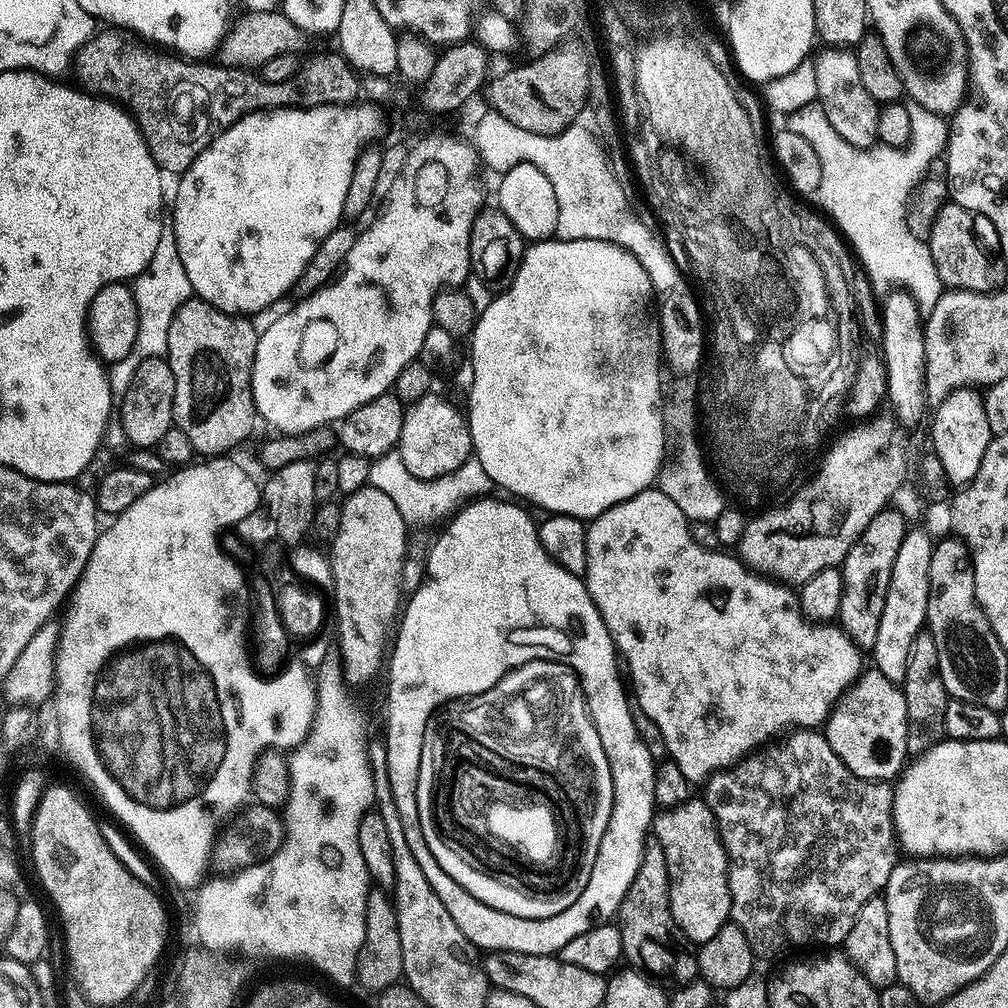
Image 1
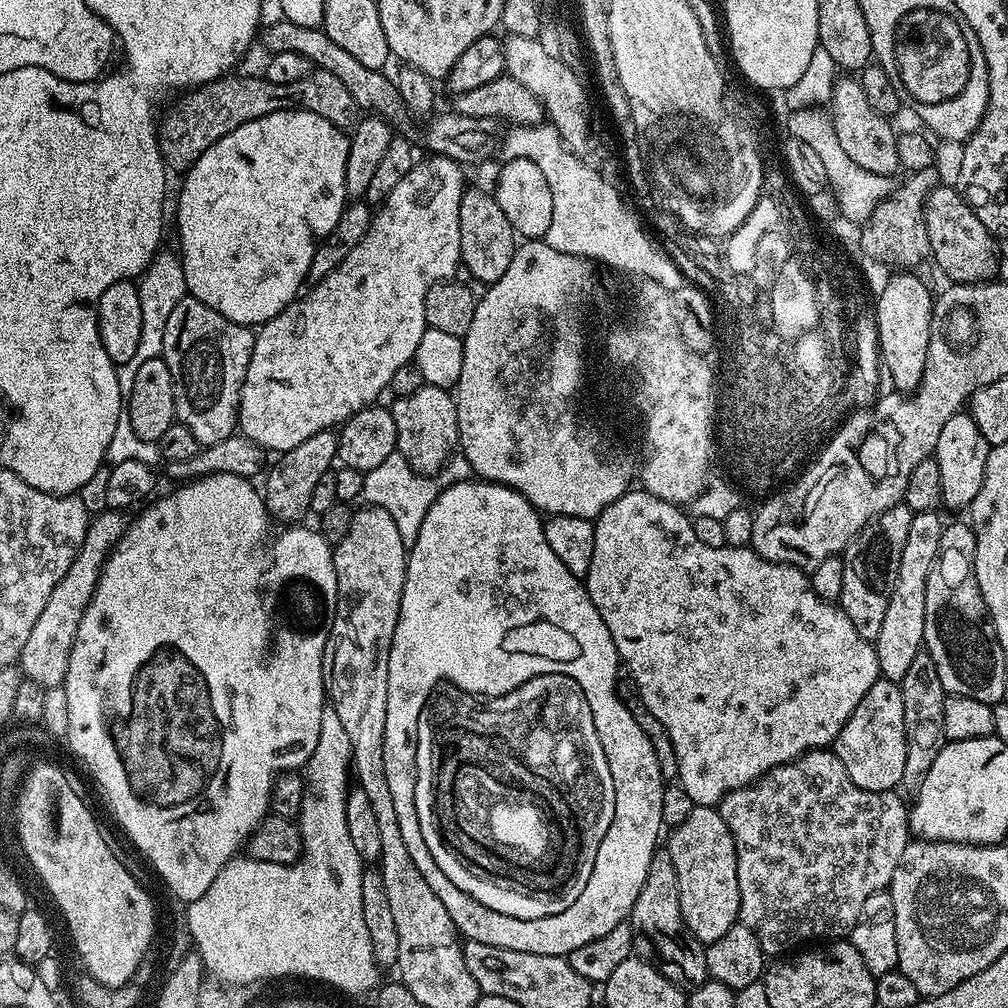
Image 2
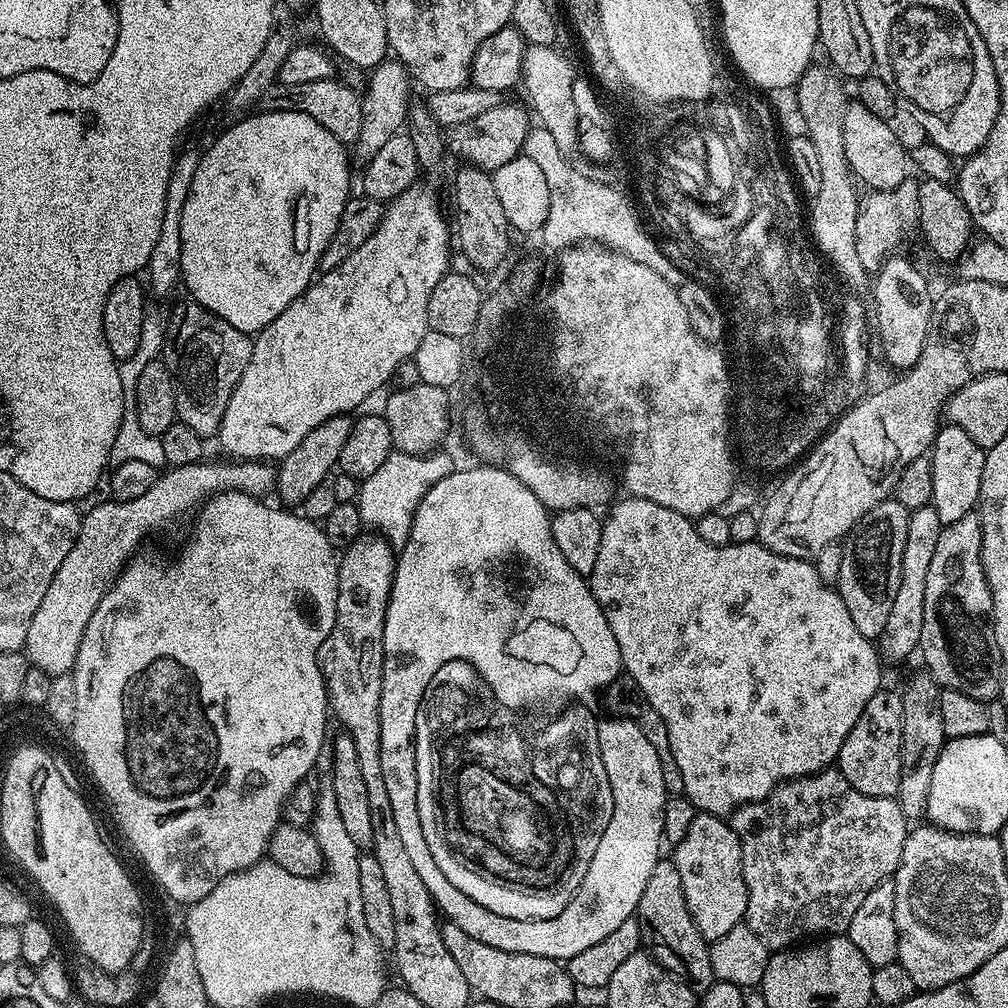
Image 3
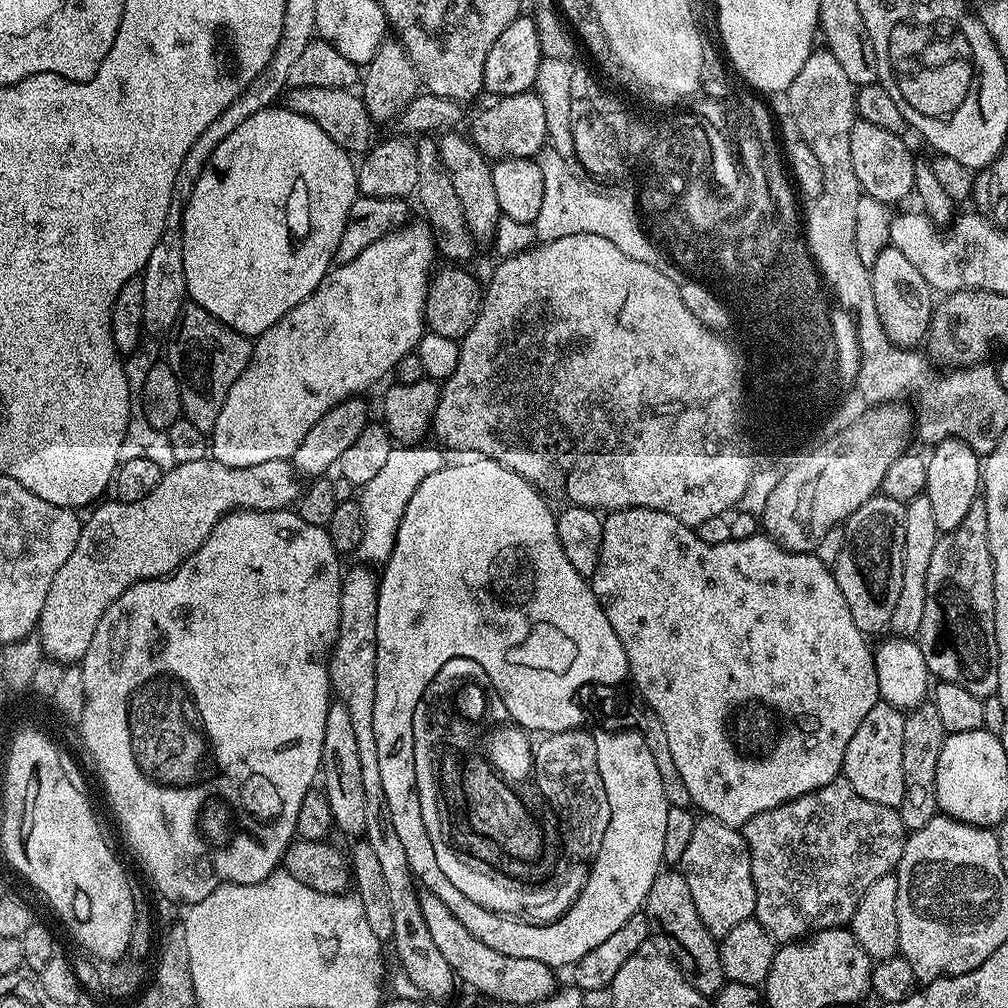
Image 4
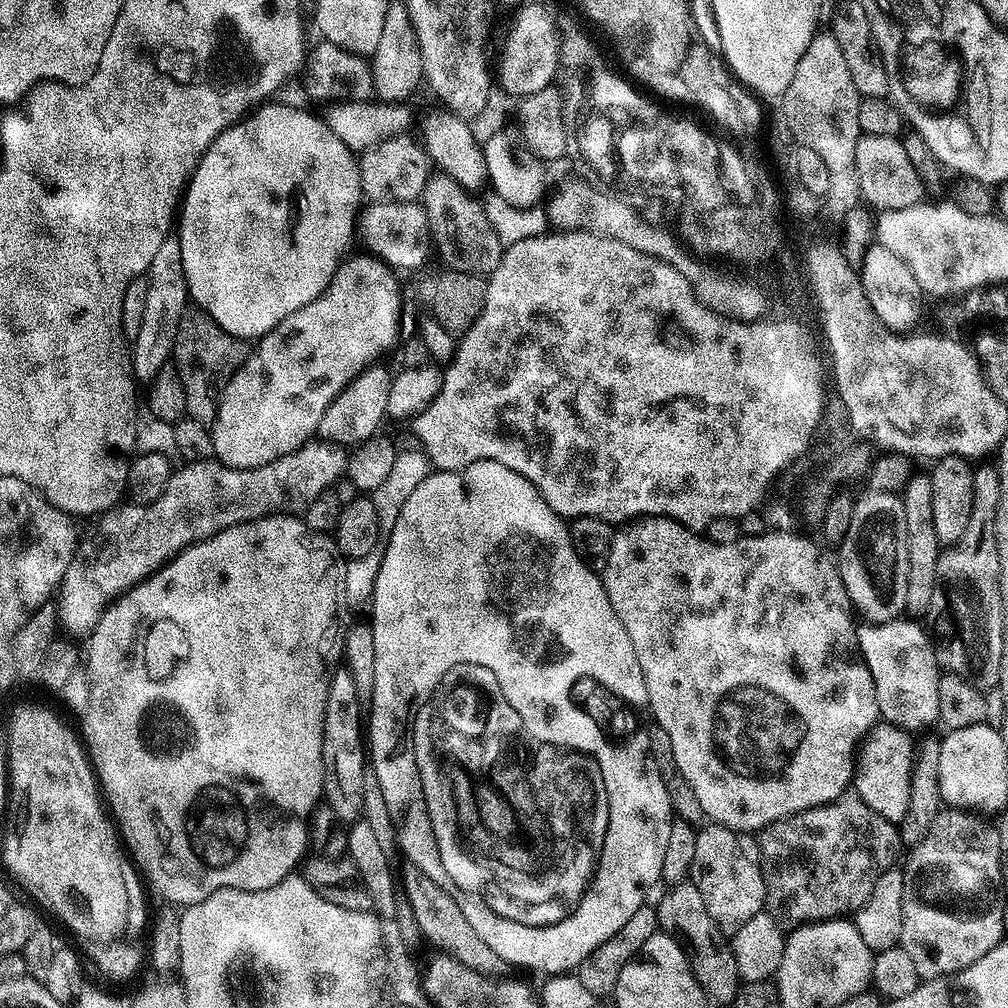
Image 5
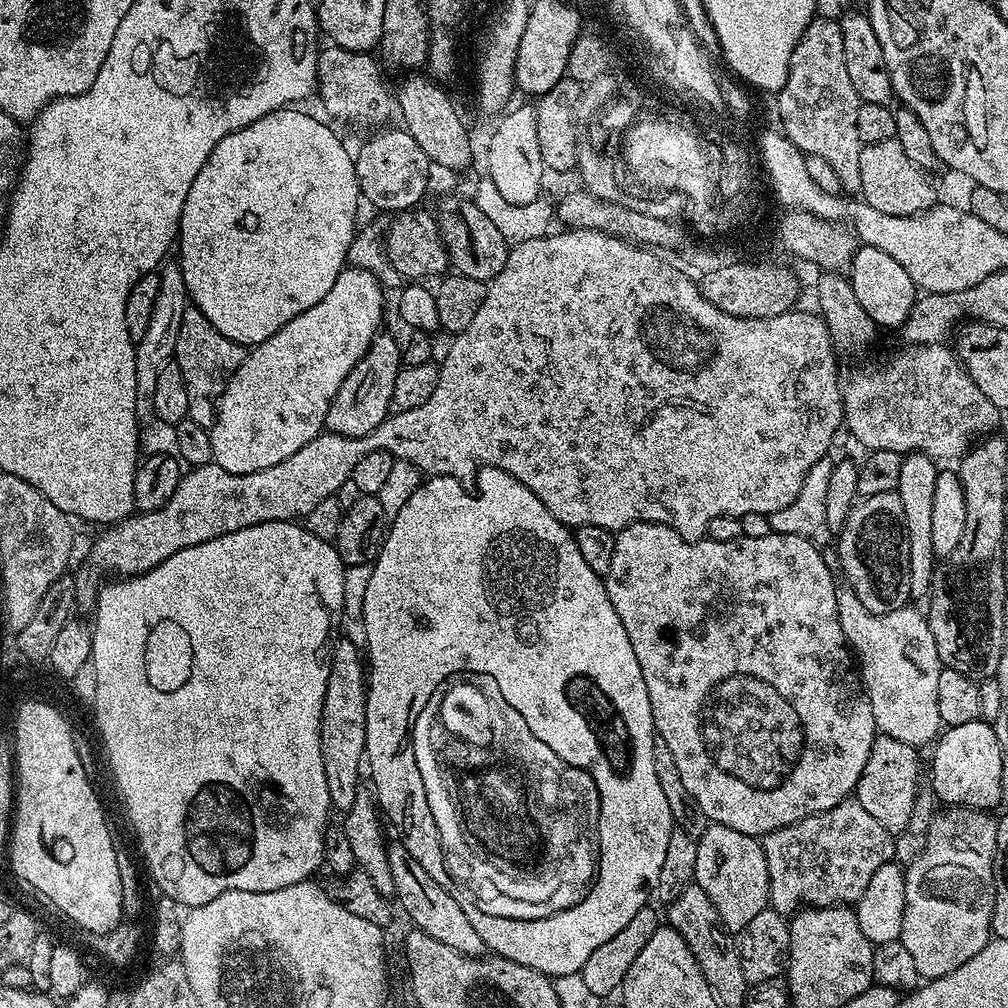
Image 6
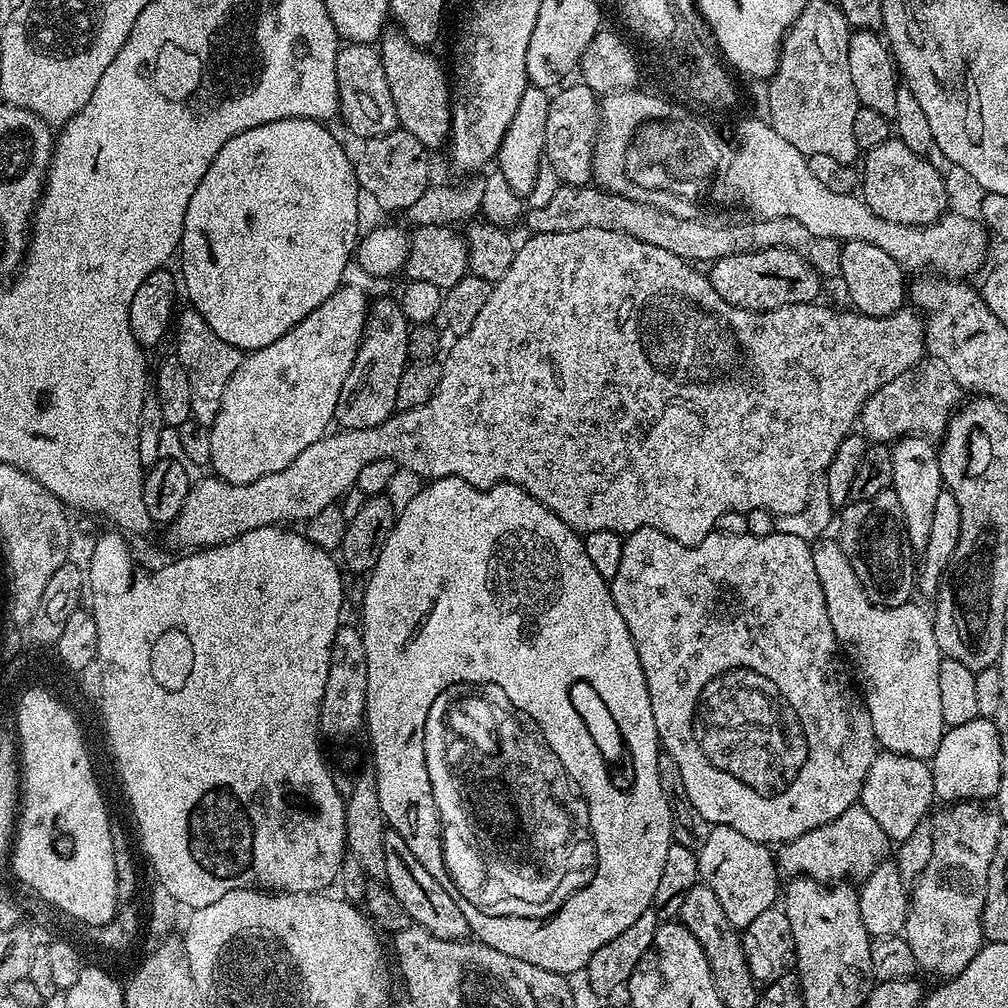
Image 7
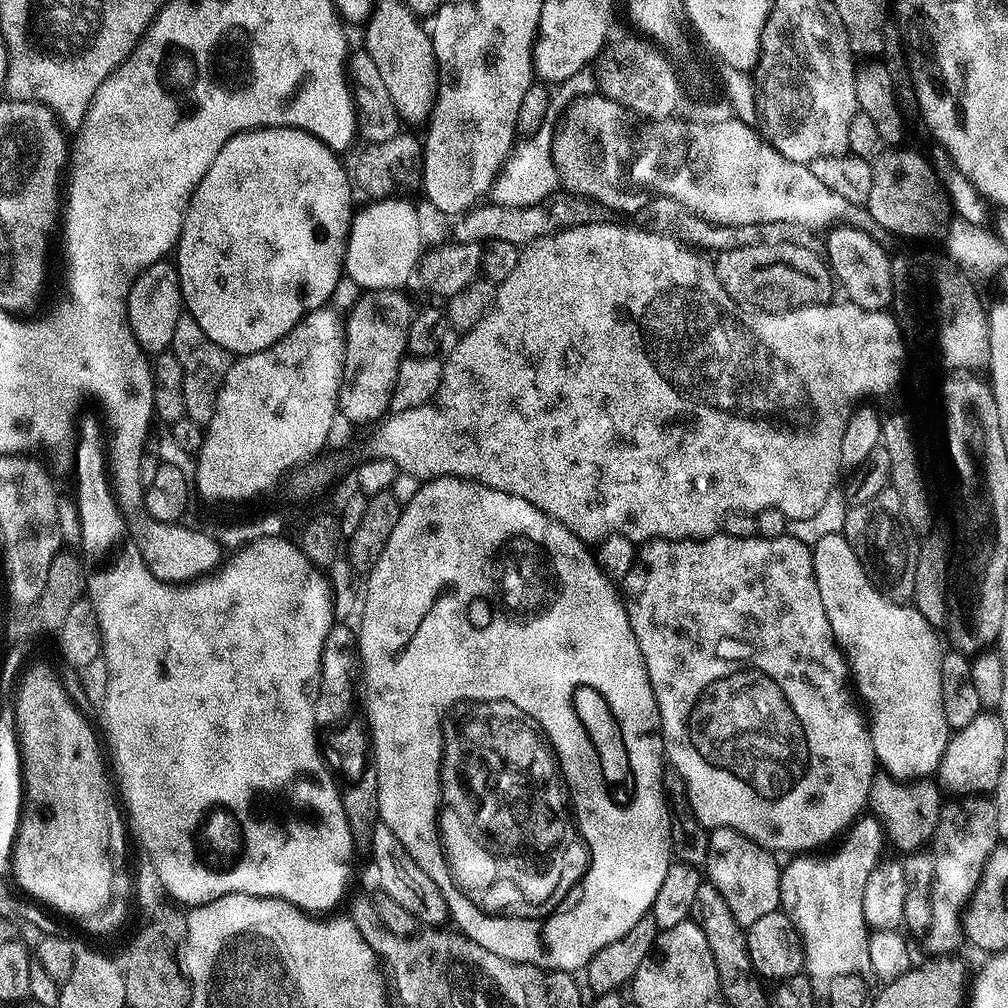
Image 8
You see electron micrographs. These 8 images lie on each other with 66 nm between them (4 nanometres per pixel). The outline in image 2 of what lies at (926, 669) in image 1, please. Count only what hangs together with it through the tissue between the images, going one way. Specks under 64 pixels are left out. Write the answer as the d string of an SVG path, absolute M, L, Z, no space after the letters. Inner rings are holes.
M927 650L914 654L914 663L906 669L906 674L898 683L904 703L904 737L906 738L906 766L902 769L900 782L905 793L914 794L922 786L930 766L934 766L934 758L938 758L941 748L946 743L942 726L946 693L942 686L942 678L938 678L938 666L934 666L934 658L930 658Z

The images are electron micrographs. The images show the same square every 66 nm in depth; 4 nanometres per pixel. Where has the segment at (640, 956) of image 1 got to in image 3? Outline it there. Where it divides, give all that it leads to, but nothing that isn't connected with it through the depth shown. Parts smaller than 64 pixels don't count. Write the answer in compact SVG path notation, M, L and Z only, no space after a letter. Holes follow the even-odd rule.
M661 858L654 866L649 880L646 881L646 890L642 890L638 919L647 939L649 936L672 951L672 956L659 957L661 966L667 972L671 972L676 979L683 980L697 994L703 994L710 985L716 983L714 966L710 964L709 941L704 939L698 926L694 926L694 918L690 918L682 878L678 874L678 866L671 858Z

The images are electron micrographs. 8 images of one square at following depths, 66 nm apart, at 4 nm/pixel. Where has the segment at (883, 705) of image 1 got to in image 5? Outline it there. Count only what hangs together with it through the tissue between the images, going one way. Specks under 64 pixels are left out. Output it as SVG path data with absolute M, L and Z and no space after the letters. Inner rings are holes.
M877 722L868 735L864 737L854 765L855 795L870 806L882 818L899 825L900 819L906 814L906 806L910 803L910 774L912 773L912 757L914 740L909 733L896 724Z

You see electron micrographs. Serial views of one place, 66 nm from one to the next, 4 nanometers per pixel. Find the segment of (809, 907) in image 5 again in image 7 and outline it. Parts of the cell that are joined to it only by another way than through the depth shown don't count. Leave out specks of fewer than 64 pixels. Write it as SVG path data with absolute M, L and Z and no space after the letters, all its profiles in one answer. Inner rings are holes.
M857 803L850 810L846 810L846 814L838 814L838 818L834 818L834 822L826 822L826 826L818 826L790 842L779 845L775 849L774 855L781 877L807 878L819 880L820 883L829 885L833 882L847 880L862 882L879 864L883 864L889 859L890 848L888 852L888 847L890 847L890 841L887 834L882 830L882 826L878 826L878 822L874 822L874 818L870 818L867 810Z

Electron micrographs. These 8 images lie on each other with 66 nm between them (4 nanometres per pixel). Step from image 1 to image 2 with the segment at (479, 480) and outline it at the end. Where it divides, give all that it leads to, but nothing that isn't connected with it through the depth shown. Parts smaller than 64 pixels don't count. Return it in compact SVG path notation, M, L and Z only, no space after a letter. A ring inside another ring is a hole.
M395 451L381 465L365 473L362 496L369 505L384 509L390 514L398 528L398 534L402 537L405 549L409 549L417 541L422 519L437 494L444 488L469 479L472 473L469 460L461 452L453 453L447 464L436 475L425 476L423 473L414 471L404 456Z

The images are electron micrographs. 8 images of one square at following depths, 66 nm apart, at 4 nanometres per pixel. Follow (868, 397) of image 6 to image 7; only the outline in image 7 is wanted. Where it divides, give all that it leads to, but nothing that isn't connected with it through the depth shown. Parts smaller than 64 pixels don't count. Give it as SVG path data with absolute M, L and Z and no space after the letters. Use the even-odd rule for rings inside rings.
M924 358L870 396L860 407L858 424L872 442L895 442L901 436L940 438L948 430L952 413L962 403L960 395L962 389L950 376L950 370L933 358Z

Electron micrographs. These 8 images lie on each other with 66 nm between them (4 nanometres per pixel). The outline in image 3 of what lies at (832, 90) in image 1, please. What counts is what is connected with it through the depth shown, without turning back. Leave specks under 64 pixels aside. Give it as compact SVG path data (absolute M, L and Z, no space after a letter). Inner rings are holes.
M859 102L849 103L842 122L848 165L852 167L853 177L861 185L869 184L869 189L894 190L899 183L910 176L909 149L907 147L904 149L899 134L892 127L889 121L870 114L870 110L866 110L866 106L862 106Z

